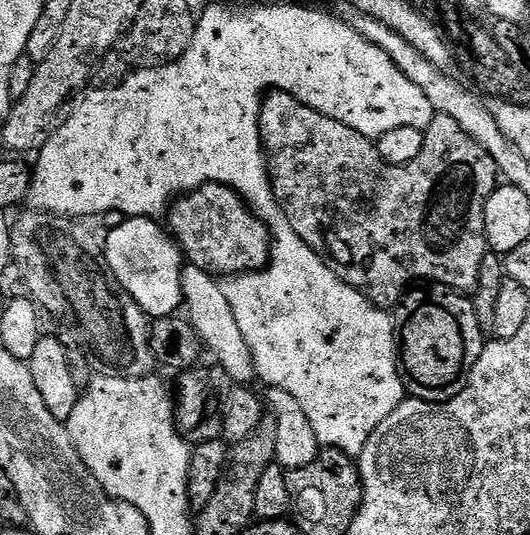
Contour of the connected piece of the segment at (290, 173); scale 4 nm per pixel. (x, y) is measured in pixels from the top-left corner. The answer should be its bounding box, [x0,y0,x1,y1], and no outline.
[260,91,498,309]

